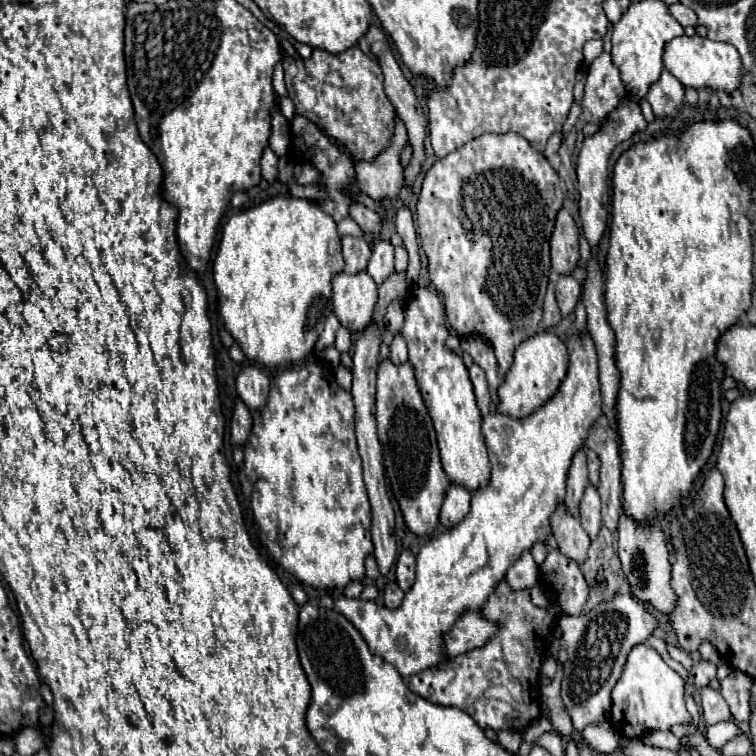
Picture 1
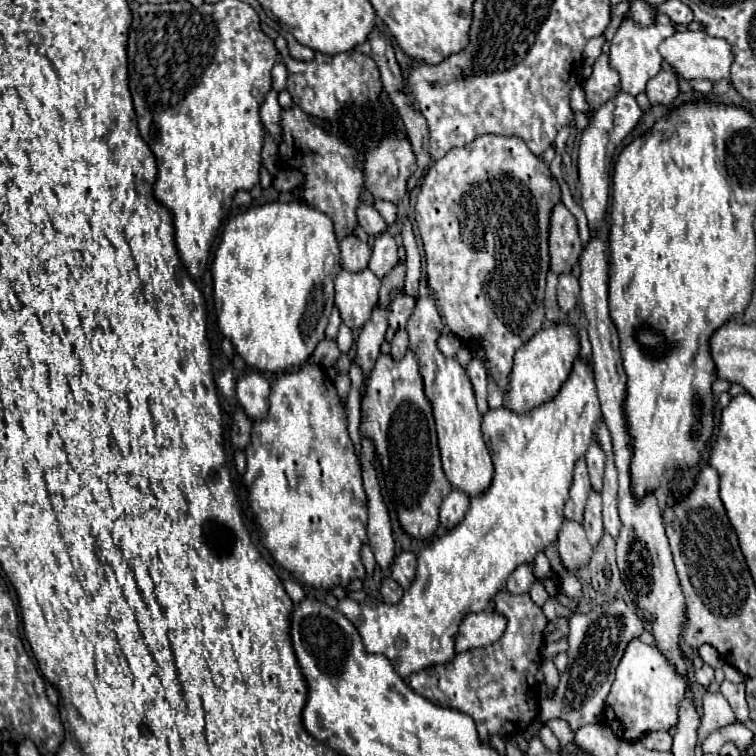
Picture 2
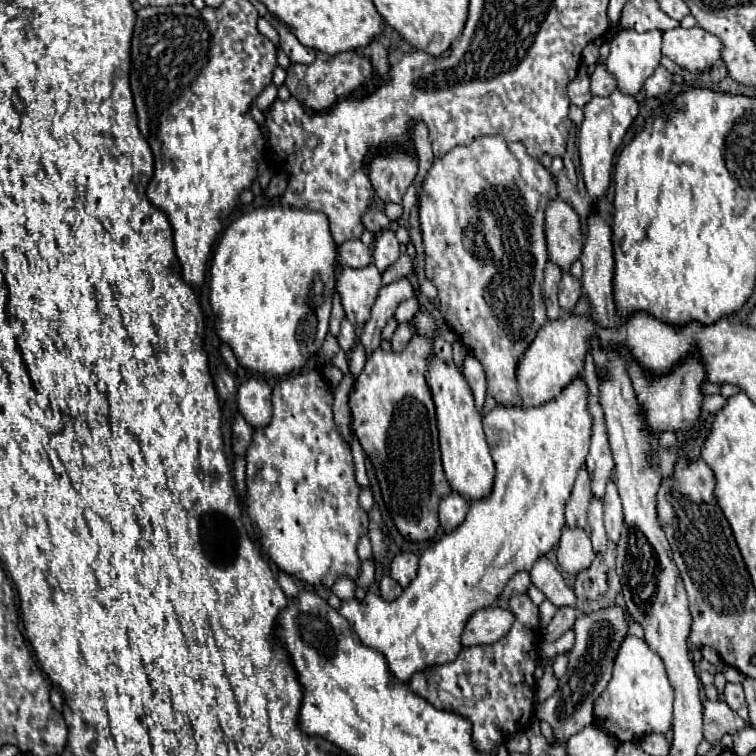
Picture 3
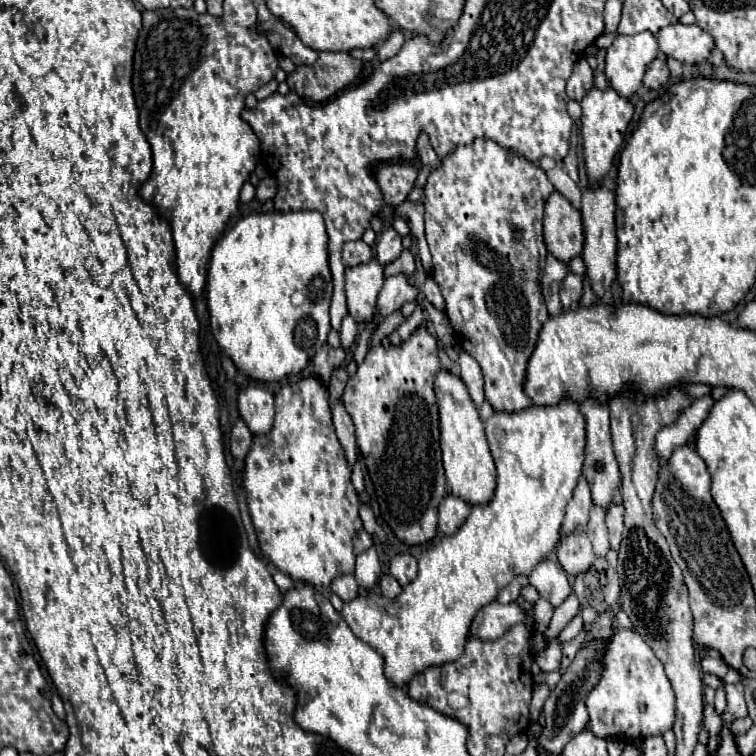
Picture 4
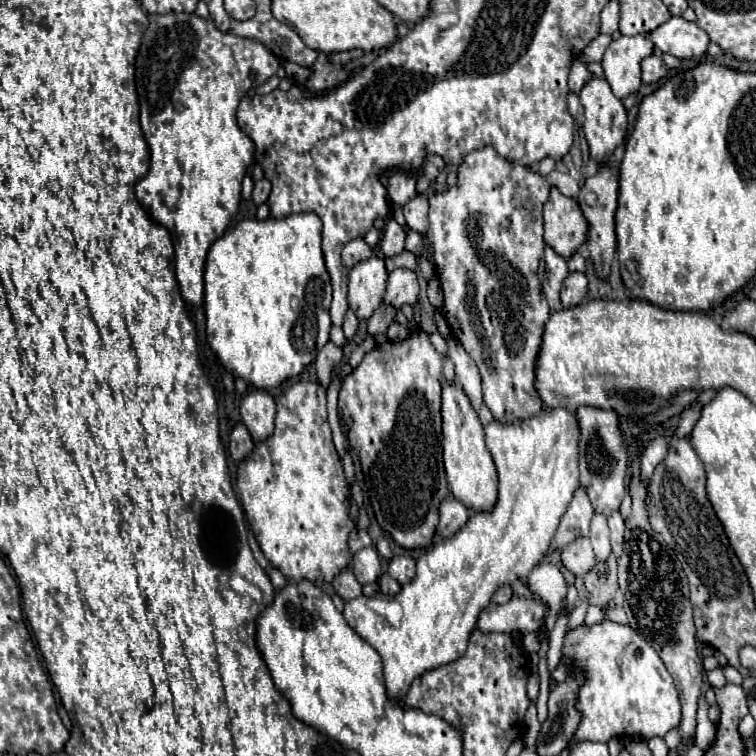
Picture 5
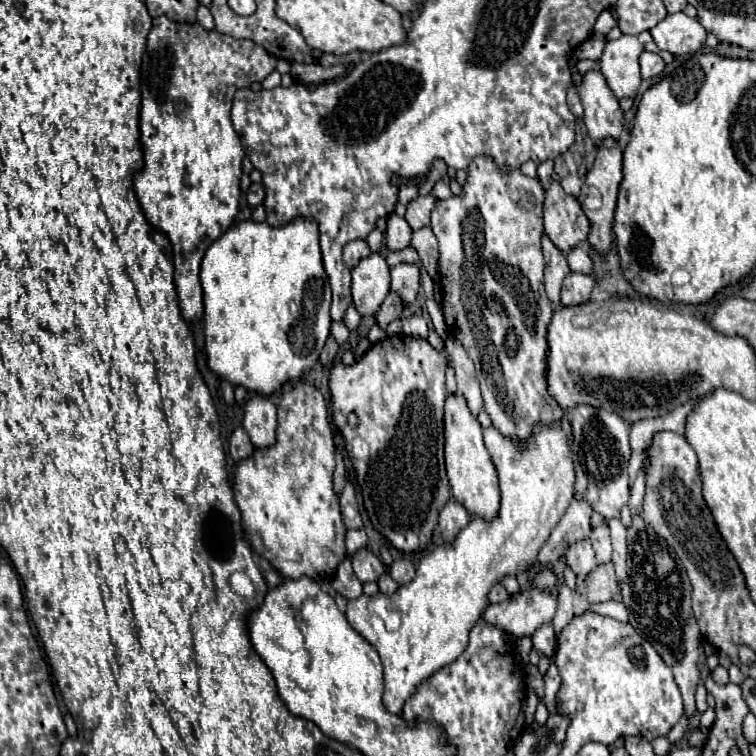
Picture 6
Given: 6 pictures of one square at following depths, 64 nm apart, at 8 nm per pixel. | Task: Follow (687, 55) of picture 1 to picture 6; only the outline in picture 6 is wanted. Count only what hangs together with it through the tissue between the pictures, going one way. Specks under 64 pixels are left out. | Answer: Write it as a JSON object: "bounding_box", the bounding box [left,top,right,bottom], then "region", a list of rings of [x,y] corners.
{"bounding_box":[650,12,706,56],"region":[[[684,12],[668,14],[650,30],[650,34],[660,50],[666,50],[674,56],[694,54],[704,46],[706,40],[706,30],[700,26],[700,22]]]}

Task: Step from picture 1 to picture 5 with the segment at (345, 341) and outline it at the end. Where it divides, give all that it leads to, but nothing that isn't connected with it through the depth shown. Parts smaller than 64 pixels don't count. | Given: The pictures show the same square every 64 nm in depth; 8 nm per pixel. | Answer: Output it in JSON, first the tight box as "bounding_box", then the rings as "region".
{"bounding_box":[342,310,358,338],"region":[[[352,310],[346,312],[346,318],[344,318],[342,328],[344,328],[346,338],[352,338],[352,336],[354,336],[354,332],[356,332],[356,328],[358,328],[358,318],[356,318],[356,314],[354,314]]]}

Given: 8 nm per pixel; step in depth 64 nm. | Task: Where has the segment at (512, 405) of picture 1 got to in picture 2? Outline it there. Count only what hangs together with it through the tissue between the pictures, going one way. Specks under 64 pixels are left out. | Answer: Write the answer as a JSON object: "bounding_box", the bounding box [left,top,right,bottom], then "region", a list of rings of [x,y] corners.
{"bounding_box":[506,322,580,414],"region":[[[558,322],[548,324],[528,344],[524,344],[516,356],[514,356],[514,368],[510,374],[510,388],[506,392],[506,406],[518,414],[528,412],[548,400],[552,400],[560,386],[568,380],[568,374],[572,372],[572,366],[576,358],[580,356],[580,342],[578,342],[578,330],[570,322]]]}

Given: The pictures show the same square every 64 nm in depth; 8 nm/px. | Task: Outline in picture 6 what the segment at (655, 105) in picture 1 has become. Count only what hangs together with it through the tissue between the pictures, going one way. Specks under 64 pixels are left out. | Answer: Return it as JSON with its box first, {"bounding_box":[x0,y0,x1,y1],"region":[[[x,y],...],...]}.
{"bounding_box":[640,50,664,78],"region":[[[644,50],[640,54],[640,70],[642,70],[642,78],[654,78],[654,76],[660,76],[662,70],[664,70],[664,60],[660,58],[660,54],[654,54],[654,52],[648,52]]]}

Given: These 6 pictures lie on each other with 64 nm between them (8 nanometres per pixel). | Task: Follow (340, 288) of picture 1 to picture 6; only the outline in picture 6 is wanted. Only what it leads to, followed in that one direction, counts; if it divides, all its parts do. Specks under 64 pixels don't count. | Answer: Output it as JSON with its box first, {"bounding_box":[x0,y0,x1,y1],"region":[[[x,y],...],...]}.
{"bounding_box":[352,254,390,316],"region":[[[370,254],[352,270],[352,298],[362,316],[376,314],[390,292],[390,268],[382,254]]]}

